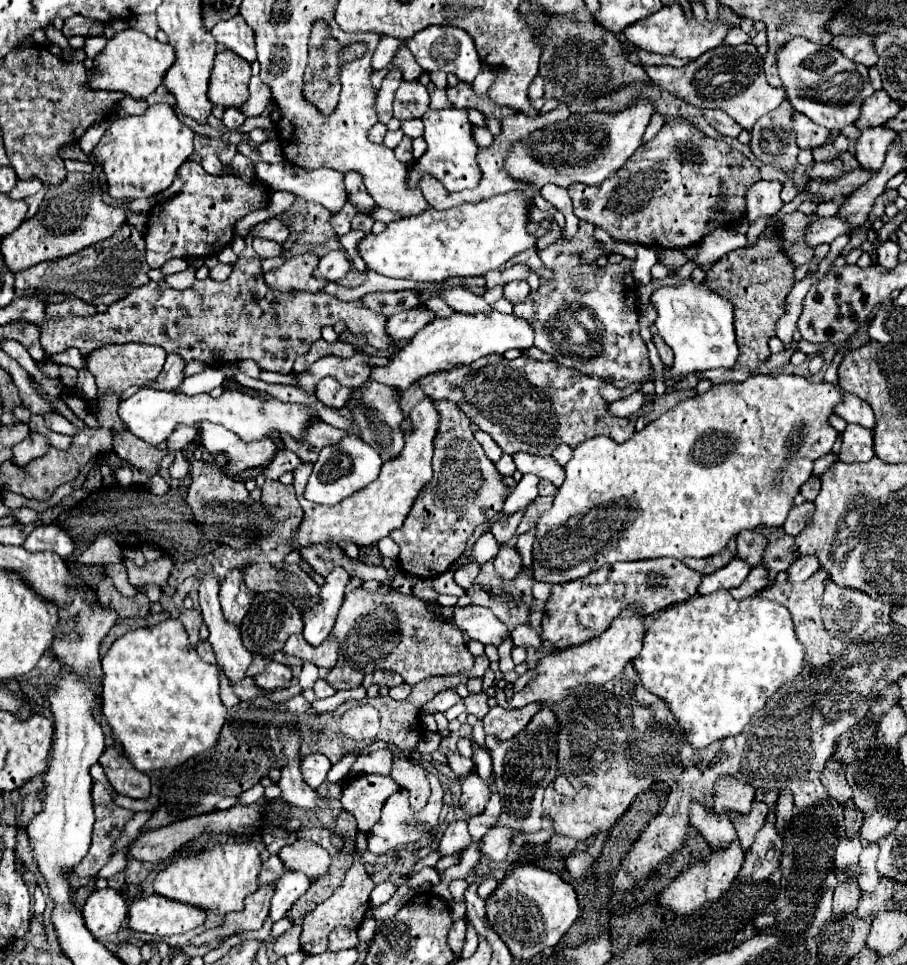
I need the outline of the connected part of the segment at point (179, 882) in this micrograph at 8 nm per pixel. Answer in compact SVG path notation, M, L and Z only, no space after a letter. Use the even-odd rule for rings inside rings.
M252 836L244 842L226 842L210 850L180 854L154 878L154 890L160 896L208 908L210 912L228 914L232 910L242 910L244 898L258 888L258 876L262 870L262 836Z

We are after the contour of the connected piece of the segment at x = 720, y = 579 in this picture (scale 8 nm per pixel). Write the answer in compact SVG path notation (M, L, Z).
M732 558L724 568L720 568L714 574L704 576L698 592L700 594L712 594L718 590L730 590L736 588L738 584L742 584L746 580L746 576L750 574L752 566L744 560L744 558Z

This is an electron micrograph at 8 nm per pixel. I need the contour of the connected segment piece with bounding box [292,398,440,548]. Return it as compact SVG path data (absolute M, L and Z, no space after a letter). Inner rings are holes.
M424 398L420 404L416 404L412 408L412 412L408 414L408 422L410 422L410 430L404 436L406 444L404 444L400 456L384 462L380 476L372 484L368 484L366 488L358 490L356 494L344 498L340 504L324 506L324 504L312 504L310 500L306 500L304 490L306 490L308 478L312 473L313 464L301 463L294 470L296 472L296 498L304 510L304 520L292 536L294 548L318 544L324 540L332 540L334 544L346 540L346 542L354 542L358 546L370 546L404 524L404 520L406 520L408 512L412 510L412 504L420 496L422 488L432 480L434 438L436 438L436 428L440 422L434 400Z

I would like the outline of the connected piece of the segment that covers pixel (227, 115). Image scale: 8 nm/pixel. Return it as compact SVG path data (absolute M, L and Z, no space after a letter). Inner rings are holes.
M226 108L222 122L224 122L224 126L226 126L228 130L238 130L238 128L244 126L246 116L244 116L238 108Z

